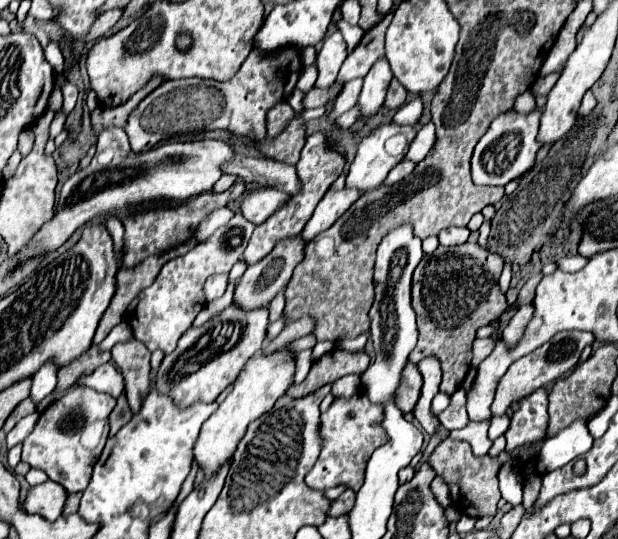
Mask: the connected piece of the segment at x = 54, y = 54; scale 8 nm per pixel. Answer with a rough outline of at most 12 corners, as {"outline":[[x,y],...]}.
{"outline":[[58,42],[46,44],[46,60],[54,72],[62,72],[64,56]]}

